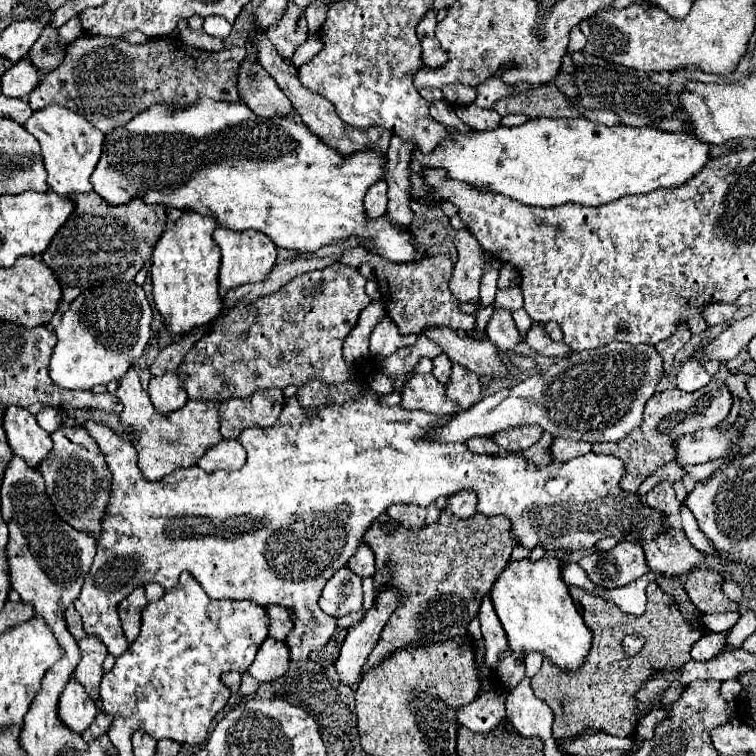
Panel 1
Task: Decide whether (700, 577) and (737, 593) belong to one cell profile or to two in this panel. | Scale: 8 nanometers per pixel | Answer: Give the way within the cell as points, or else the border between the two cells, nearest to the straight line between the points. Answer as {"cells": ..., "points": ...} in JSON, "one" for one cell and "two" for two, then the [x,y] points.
{"cells":"two","points":[[720,573],[720,575],[723,577],[723,592],[725,592],[729,600],[733,600],[733,602],[739,603]]}

